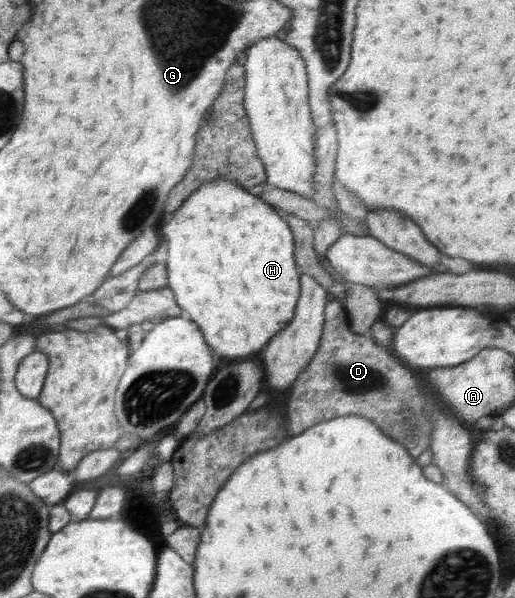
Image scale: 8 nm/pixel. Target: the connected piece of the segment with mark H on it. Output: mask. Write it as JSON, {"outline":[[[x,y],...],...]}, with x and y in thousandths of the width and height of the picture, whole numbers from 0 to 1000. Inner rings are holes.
{"outline":[[[421,298],[408,304],[396,306],[394,311],[379,318],[344,351],[330,360],[318,360],[305,376],[305,388],[324,406],[324,435],[320,448],[324,452],[324,480],[336,487],[342,508],[383,545],[388,547],[390,557],[408,584],[414,587],[419,602],[441,599],[452,604],[474,604],[503,595],[503,590],[526,574],[542,554],[550,554],[555,540],[567,535],[571,517],[575,515],[583,492],[583,452],[573,443],[571,431],[571,400],[559,373],[550,365],[548,356],[538,353],[526,341],[513,338],[507,329],[489,326],[482,316],[468,313],[460,304]]]}

